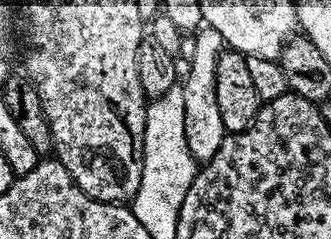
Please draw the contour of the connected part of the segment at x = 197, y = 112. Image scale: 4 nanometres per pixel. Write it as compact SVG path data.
M204 26L195 33L197 40L192 60L187 61L188 77L183 77L184 109L186 110L186 146L198 162L207 162L218 154L225 138L222 126L222 114L218 111L218 94L216 93L216 71L218 58L225 51L226 45L218 30Z

